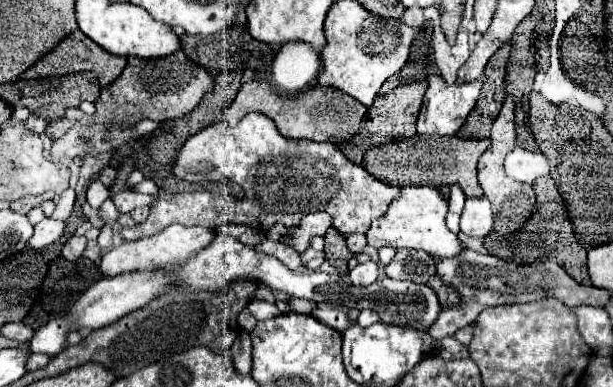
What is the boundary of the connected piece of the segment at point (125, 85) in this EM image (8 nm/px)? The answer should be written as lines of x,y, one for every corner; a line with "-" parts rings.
176,51
174,55
160,57
160,59
138,59
138,57
128,57
128,65
122,71
122,75
102,89
100,99
96,101
96,115
89,116
79,108
70,108
66,110
66,115
58,121
48,125
46,133
55,141
62,137
70,127
80,122
83,125
91,123
128,123
136,125
144,119
154,119
154,121
168,121
176,117
184,117
190,113
202,97
214,87
212,77
190,61
182,51

